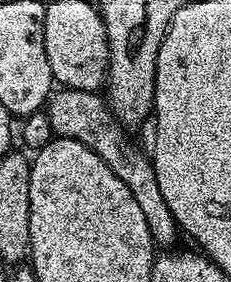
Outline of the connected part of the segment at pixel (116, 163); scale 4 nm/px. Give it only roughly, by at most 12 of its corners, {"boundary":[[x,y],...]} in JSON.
{"boundary":[[63,88],[45,111],[56,137],[89,144],[133,190],[149,234],[181,229],[154,159],[99,92]]}

